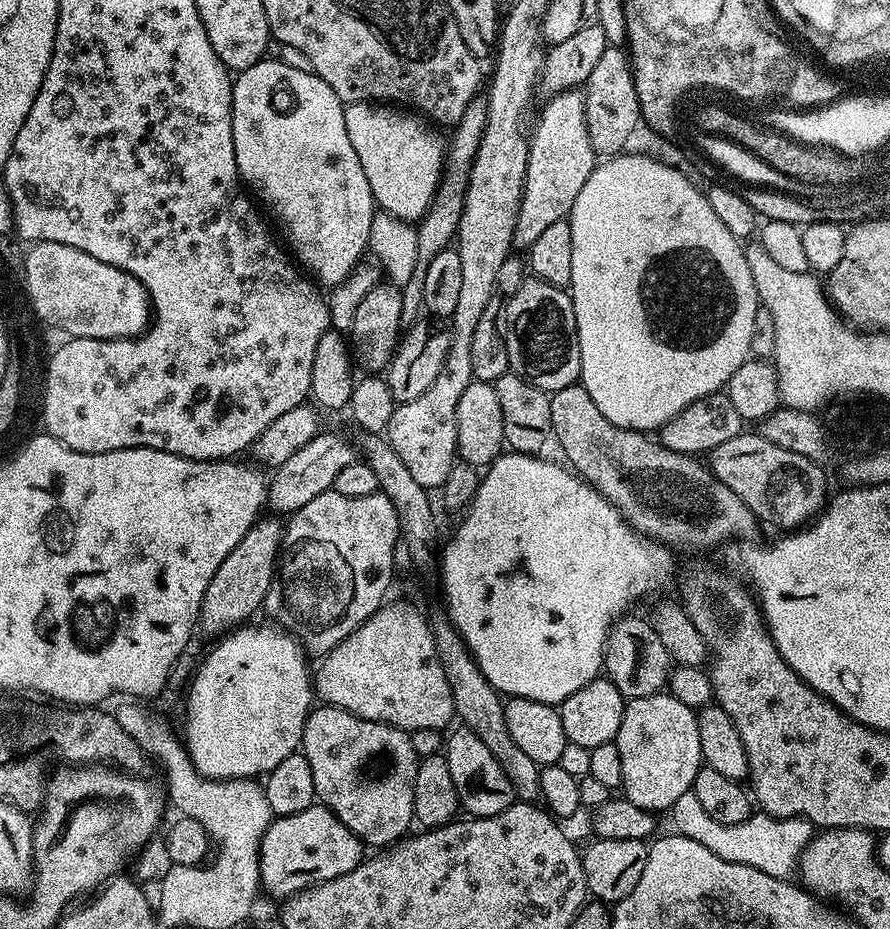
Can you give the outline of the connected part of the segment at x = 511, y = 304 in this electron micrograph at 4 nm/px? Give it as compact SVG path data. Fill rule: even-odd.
M525 279L524 283L520 285L520 289L513 296L507 297L504 317L508 323L506 326L506 354L511 371L549 394L579 381L580 339L576 333L576 315L572 297L565 289L548 284L545 280Z

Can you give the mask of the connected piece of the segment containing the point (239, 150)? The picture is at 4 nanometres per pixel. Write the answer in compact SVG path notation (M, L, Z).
M265 58L259 60L254 66L247 68L245 72L239 73L232 85L232 129L234 130L234 148L236 150L236 161L240 171L240 179L257 197L260 195L276 211L277 218L284 223L284 228L288 231L288 240L292 243L293 249L291 248L291 251L294 253L294 256L294 251L296 251L297 257L295 256L295 259L321 285L337 286L343 283L349 274L355 270L357 264L360 263L362 257L370 248L368 239L370 238L374 215L374 201L372 191L370 190L370 182L366 182L366 174L362 170L362 162L358 162L358 154L354 154L354 146L350 146L350 134L346 134L345 101L340 100L338 94L334 94L334 90L330 90L330 86L321 76L317 76L315 72L307 67L295 68L292 64L283 64L280 60L272 59Z

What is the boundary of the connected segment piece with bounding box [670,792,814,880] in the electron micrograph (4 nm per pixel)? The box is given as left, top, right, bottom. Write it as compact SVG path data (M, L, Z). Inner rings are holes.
M692 792L682 794L682 798L674 802L670 816L676 823L675 831L679 835L698 842L698 846L706 846L710 854L718 854L718 858L726 862L754 866L754 870L762 870L762 874L770 874L779 880L787 880L797 871L801 856L814 837L814 825L799 816L780 820L777 816L754 814L741 824L717 822L706 814L706 809Z

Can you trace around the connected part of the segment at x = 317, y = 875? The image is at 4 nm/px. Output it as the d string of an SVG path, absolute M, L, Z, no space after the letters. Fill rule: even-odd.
M317 802L311 808L298 814L290 814L273 819L272 825L266 830L264 841L260 844L260 882L265 893L269 892L277 902L283 902L297 892L305 892L327 880L338 878L350 870L354 870L365 859L366 845L359 836L355 836L331 808Z

